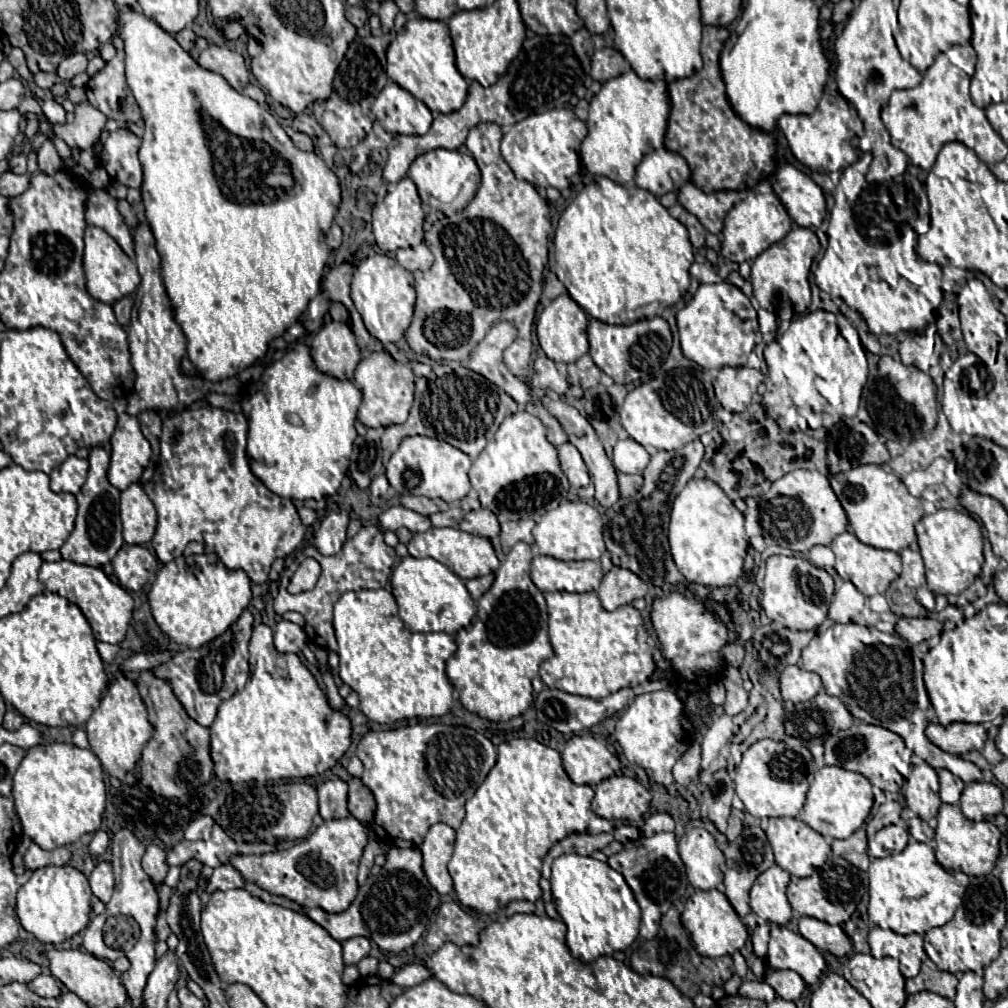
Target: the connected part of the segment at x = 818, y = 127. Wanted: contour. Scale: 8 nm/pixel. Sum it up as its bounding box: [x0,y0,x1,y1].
[777,88,863,174]

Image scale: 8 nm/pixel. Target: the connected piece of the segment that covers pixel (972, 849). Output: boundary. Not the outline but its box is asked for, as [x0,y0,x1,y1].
[935,804,1002,876]

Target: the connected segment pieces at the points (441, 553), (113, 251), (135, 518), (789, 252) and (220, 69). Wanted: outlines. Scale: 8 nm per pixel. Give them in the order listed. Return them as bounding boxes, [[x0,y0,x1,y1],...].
[[407,528,499,580],[83,226,141,304],[121,484,157,544],[751,226,819,320],[197,46,249,92]]

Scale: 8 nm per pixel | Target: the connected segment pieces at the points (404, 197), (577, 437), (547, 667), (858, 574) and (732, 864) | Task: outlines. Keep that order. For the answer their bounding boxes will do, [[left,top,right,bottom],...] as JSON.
[[372,178,423,252],[543,396,619,508],[539,592,655,698],[831,532,902,596],[723,826,775,918]]

